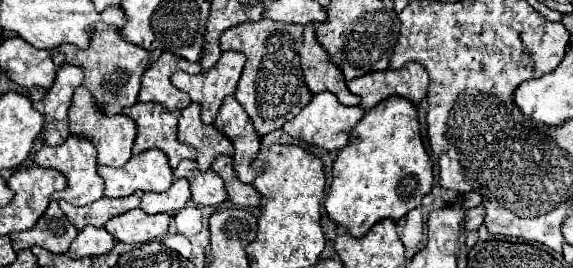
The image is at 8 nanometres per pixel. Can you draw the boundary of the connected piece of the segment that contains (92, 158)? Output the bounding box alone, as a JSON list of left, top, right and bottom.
[33,134,105,206]

